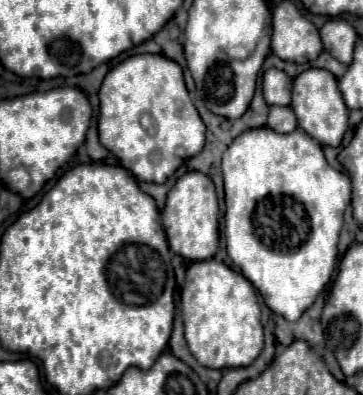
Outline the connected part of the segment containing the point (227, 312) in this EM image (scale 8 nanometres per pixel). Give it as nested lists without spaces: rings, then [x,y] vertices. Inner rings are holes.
[[[214,258],[192,262],[182,286],[182,318],[186,342],[194,358],[206,368],[250,366],[264,348],[260,306],[248,278]]]

